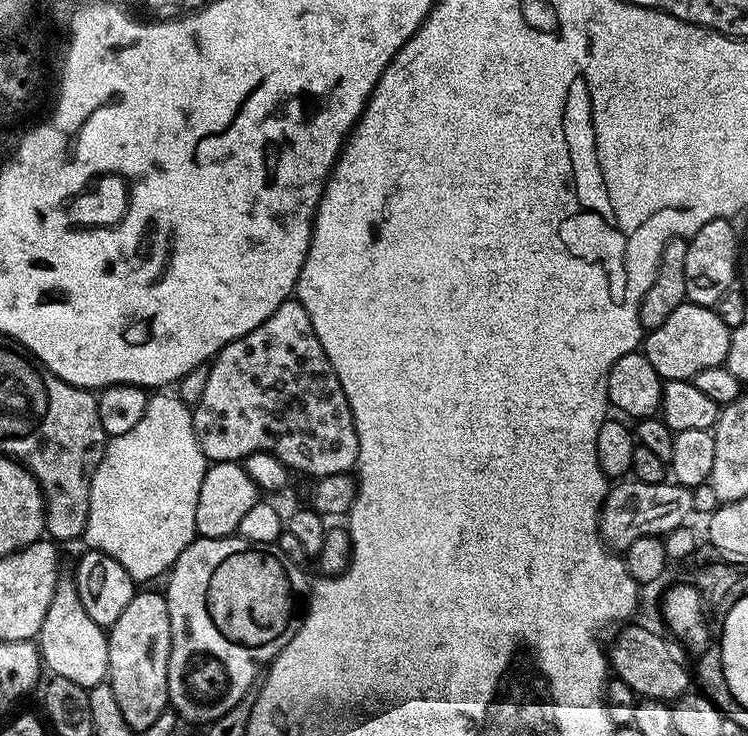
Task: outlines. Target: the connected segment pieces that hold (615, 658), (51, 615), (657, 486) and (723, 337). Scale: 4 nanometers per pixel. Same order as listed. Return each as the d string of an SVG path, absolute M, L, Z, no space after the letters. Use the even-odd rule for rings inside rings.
M636 622L629 623L620 630L612 649L609 647L606 652L615 679L626 682L626 686L630 686L637 697L650 700L675 702L689 691L690 668L689 665L688 668L684 665L685 649L675 639L667 635L659 636L648 628L639 628Z
M62 578L56 584L50 607L46 610L38 649L43 665L55 676L69 678L72 684L90 689L107 679L109 670L109 644L105 629L86 614L78 598L75 581ZM68 580L68 581L67 581Z
M635 478L622 480L609 489L600 509L600 536L612 551L623 552L639 537L661 537L670 530L683 527L689 521L688 516L691 517L693 513L692 508L691 489L678 483L668 480L662 483L642 483Z
M685 302L662 326L651 329L643 337L642 351L650 366L658 370L661 380L692 380L702 370L723 365L731 337L732 329L718 318L715 307Z

